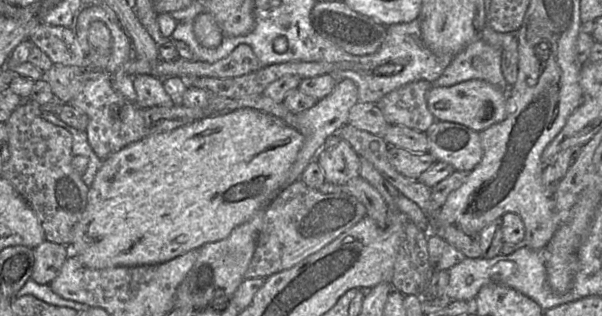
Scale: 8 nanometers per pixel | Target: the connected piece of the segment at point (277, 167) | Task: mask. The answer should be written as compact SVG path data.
M245 107L204 117L191 124L128 144L102 160L102 165L89 186L85 213L72 229L72 238L67 245L70 249L70 256L77 257L84 266L92 269L151 265L167 262L205 244L225 239L235 227L249 220L261 208L266 208L279 191L284 186L288 186L286 185L286 178L289 169L296 160L303 143L303 135L283 120L259 110Z

